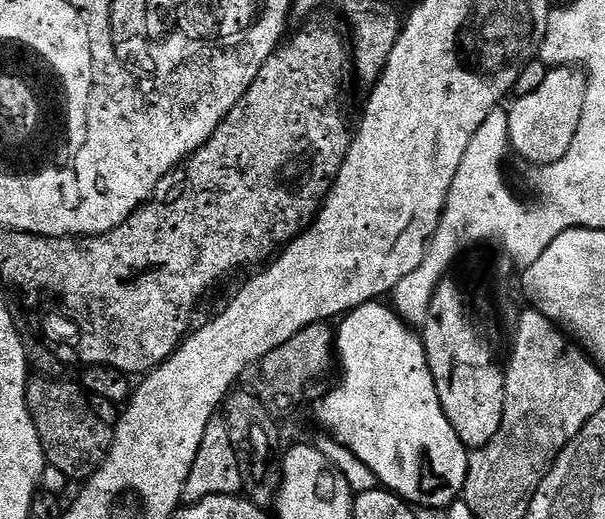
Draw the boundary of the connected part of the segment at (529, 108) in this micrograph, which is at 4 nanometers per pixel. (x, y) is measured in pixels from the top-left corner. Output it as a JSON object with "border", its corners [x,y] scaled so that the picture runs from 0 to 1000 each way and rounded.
{"border":[[[944,127],[912,129],[901,158],[894,158],[881,181],[856,187],[850,195],[853,200],[840,212],[835,252],[843,291],[883,320],[912,316],[934,304],[934,289],[940,289],[947,258],[954,258],[954,243],[960,235],[969,171],[970,158],[962,137]]]}

